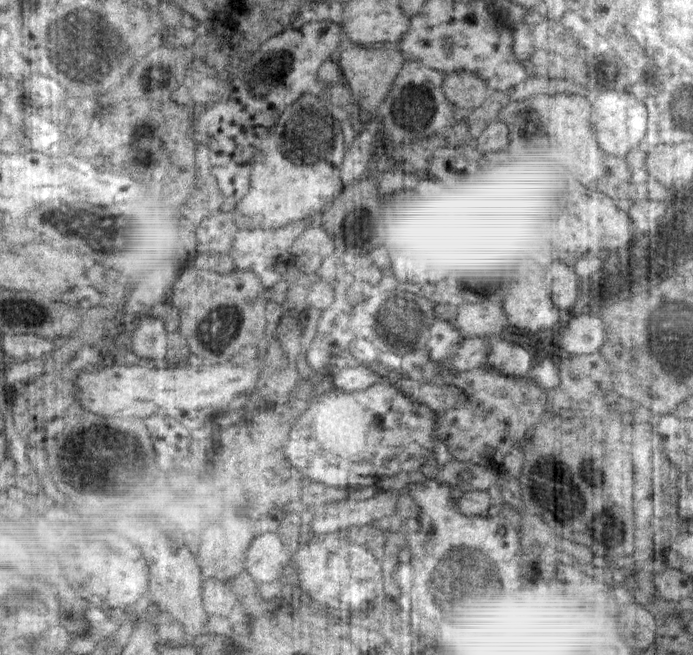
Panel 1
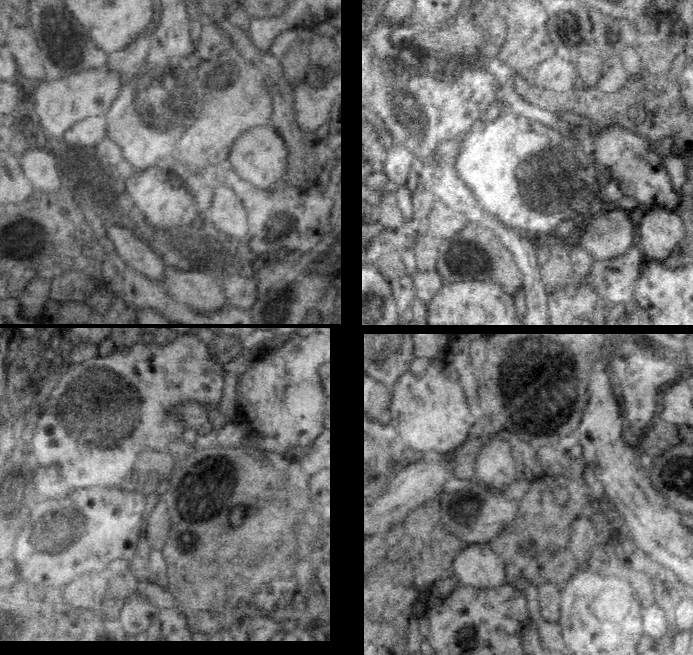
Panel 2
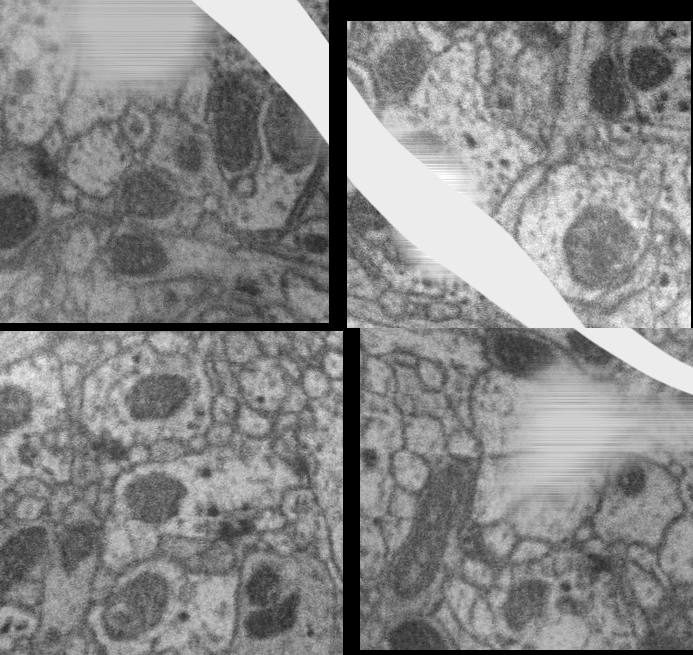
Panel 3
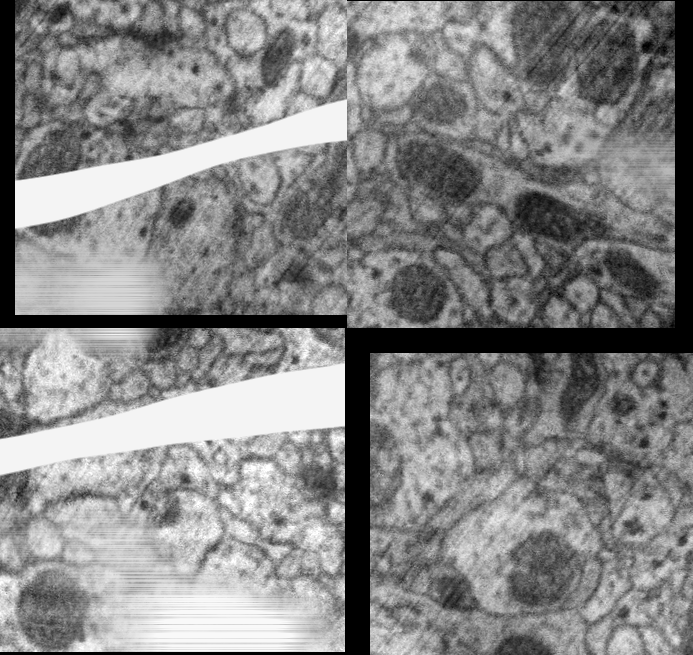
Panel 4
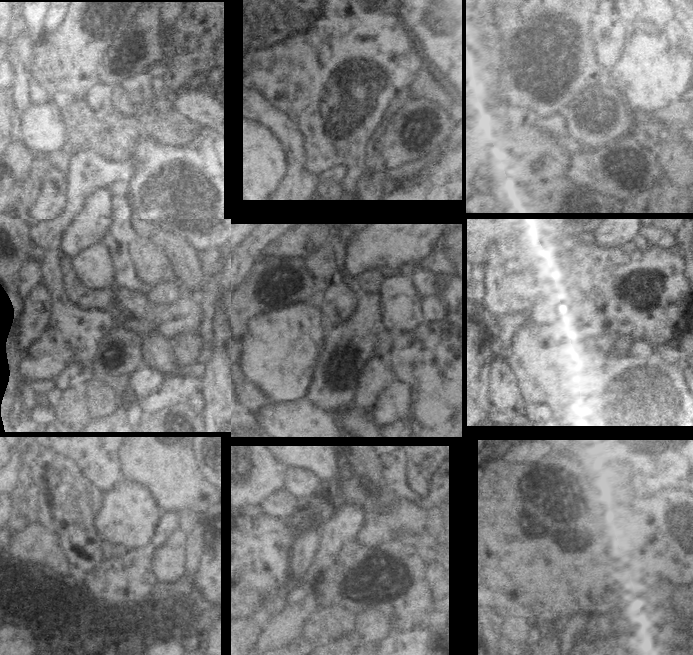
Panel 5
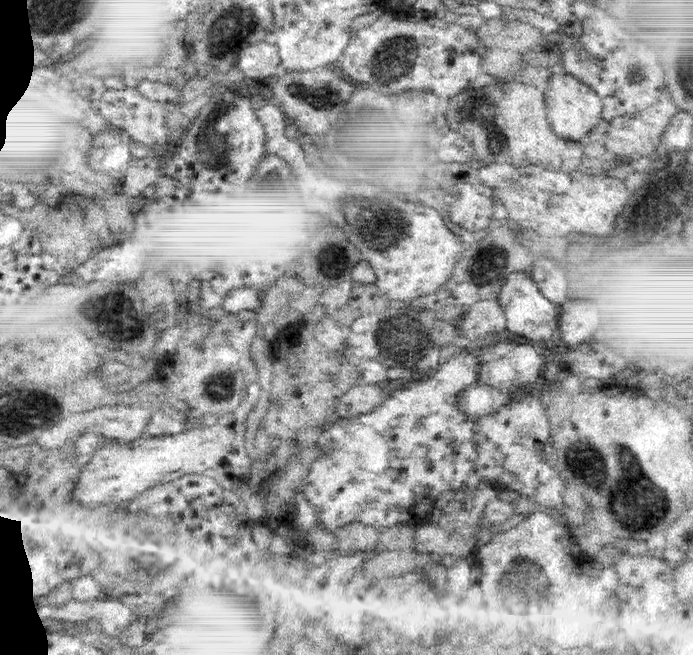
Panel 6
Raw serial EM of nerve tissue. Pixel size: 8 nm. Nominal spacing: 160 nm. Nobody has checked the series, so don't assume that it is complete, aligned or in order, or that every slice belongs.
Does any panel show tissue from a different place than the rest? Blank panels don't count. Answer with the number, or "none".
none

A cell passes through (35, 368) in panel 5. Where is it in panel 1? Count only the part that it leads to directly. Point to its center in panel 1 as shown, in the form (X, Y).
(464, 32)

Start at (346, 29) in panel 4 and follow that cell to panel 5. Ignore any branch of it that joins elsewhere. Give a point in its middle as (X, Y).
(376, 376)

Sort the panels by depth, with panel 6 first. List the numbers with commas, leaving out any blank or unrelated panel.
6, 1, 2, 5, 3, 4

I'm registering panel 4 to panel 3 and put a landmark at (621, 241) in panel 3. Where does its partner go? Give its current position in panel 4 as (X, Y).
(557, 563)

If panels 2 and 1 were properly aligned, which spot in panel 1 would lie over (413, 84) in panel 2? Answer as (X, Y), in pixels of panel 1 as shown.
(187, 240)

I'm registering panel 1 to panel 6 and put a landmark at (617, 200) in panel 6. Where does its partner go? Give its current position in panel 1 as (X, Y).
(640, 232)

